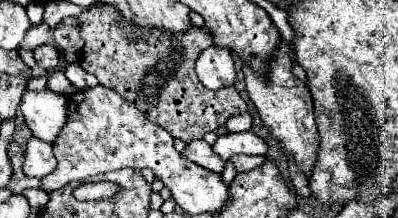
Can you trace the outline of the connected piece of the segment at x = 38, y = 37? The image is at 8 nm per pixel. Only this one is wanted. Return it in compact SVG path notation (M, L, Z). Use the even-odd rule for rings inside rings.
M41 20L37 26L31 26L31 30L27 32L27 36L23 38L23 42L19 44L17 50L29 50L29 52L33 52L35 48L47 44L49 36L51 36L51 28L47 26L45 20Z

